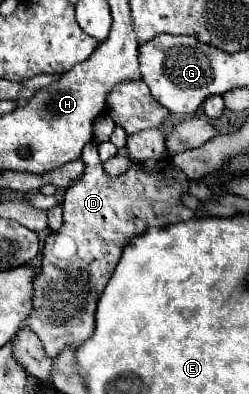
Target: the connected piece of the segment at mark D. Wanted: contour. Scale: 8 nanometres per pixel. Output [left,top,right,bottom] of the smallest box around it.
[25,141,195,357]

